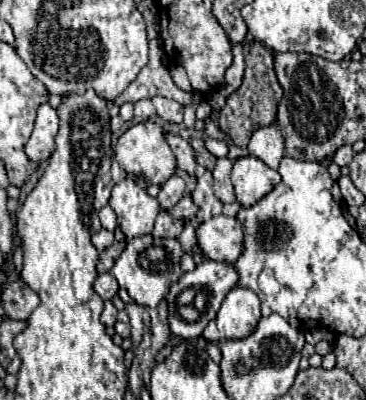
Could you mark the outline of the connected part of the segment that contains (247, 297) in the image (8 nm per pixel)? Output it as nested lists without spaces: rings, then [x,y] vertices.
[[[233,287],[223,299],[215,323],[221,339],[241,339],[255,329],[259,319],[259,297],[251,289]]]

